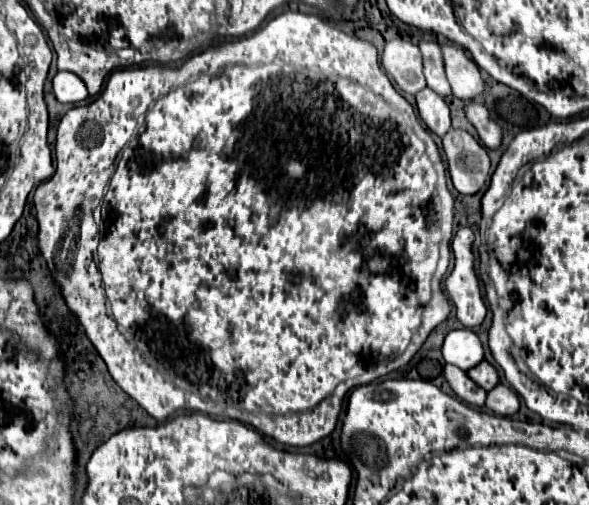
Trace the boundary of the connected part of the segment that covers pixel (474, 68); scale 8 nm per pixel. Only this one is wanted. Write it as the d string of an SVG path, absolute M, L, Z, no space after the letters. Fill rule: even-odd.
M446 43L440 45L444 53L444 63L446 63L446 75L452 85L454 97L462 101L474 101L476 97L482 95L484 91L484 81L480 77L478 65L466 55L464 49Z

